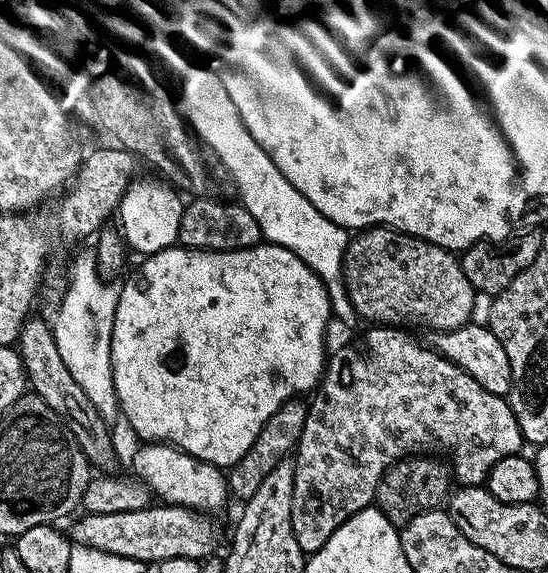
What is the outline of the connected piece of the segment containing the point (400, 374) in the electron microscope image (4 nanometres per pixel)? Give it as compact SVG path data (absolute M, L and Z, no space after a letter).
M370 327L370 330L366 333L366 342L363 343L362 349L338 349L335 353L333 350L325 362L322 380L318 382L312 396L309 398L302 434L298 440L296 452L292 457L294 463L294 490L292 491L290 522L292 523L292 531L296 535L296 543L300 543L303 553L307 555L320 551L320 547L324 547L324 543L328 543L328 539L332 539L332 531L336 531L336 527L340 527L340 523L344 523L362 509L371 508L374 501L374 492L384 475L384 471L389 465L394 465L395 462L402 460L404 457L422 455L427 451L438 451L434 449L443 449L447 453L445 456L448 458L448 468L453 480L459 486L482 485L487 474L490 473L492 467L500 459L513 457L521 450L518 448L523 448L524 442L518 420L512 411L509 400L505 396L484 391L484 387L480 387L480 383L476 383L476 379L472 379L472 375L468 375L468 371L456 367L456 363L452 363L447 357L441 357L440 354L435 353L433 349L427 347L423 342L422 346L420 342L413 341L406 333L409 332L398 327Z

